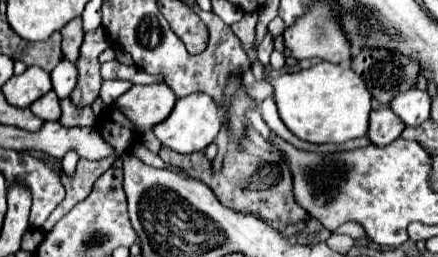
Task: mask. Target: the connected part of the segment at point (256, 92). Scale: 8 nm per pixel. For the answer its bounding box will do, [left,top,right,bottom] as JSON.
[242,71,274,103]

